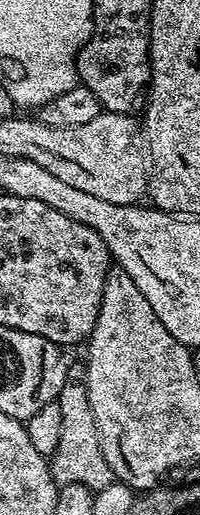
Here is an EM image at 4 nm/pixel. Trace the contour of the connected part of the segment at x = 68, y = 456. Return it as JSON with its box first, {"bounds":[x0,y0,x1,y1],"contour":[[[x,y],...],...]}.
{"bounds":[48,381,116,492],"contour":[[[67,381],[60,389],[56,402],[60,405],[60,445],[56,445],[54,454],[48,462],[54,482],[76,483],[96,492],[112,485],[116,480],[100,441],[96,417],[92,413],[92,401],[88,401],[85,382]]]}

